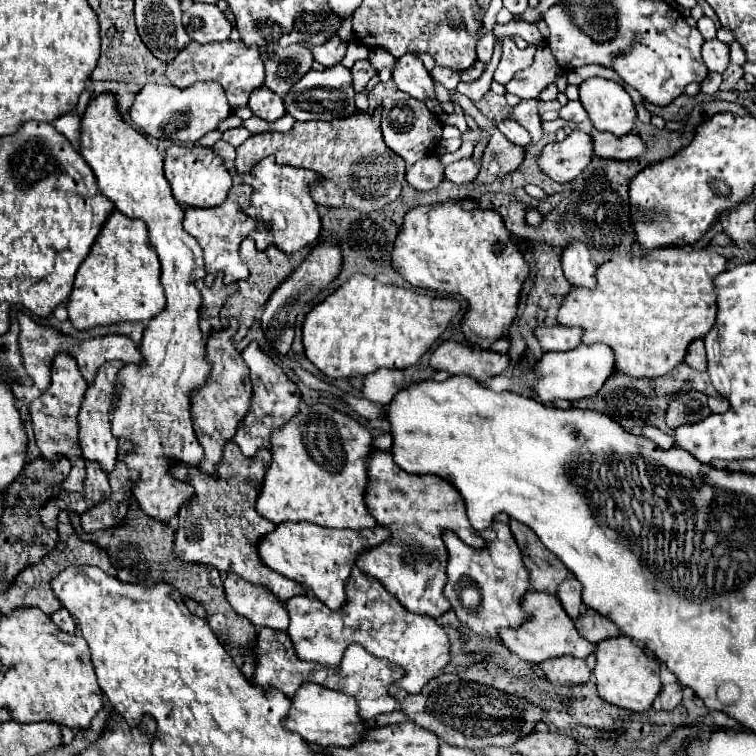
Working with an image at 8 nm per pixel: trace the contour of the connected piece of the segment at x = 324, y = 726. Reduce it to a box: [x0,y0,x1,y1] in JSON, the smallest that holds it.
[282,681,364,747]

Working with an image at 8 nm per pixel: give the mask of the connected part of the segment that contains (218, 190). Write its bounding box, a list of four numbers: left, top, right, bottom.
[164,143,232,207]

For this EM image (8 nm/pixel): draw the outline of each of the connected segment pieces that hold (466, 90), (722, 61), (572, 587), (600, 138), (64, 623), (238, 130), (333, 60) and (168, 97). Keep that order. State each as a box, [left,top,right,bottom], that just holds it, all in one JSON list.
[[456,38,502,101],[702,39,730,73],[556,579,582,619],[590,129,644,159],[50,607,76,633],[222,127,250,147],[312,35,348,67],[130,81,232,143]]

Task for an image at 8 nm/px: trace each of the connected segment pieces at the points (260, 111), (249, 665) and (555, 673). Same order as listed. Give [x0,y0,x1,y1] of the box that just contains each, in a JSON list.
[[248,85,286,121],[88,497,256,679],[540,657,590,685]]

